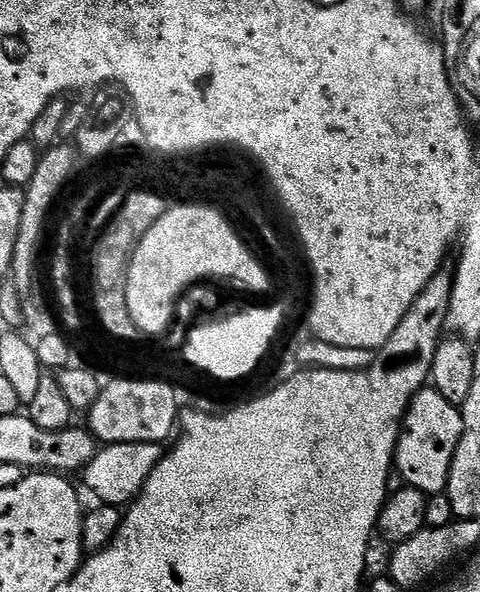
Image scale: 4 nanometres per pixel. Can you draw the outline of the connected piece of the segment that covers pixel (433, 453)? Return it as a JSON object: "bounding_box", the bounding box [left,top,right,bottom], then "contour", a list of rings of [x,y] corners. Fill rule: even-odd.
{"bounding_box":[394,388,464,496],"contour":[[[425,388],[418,391],[412,397],[412,403],[408,405],[408,412],[404,416],[400,431],[400,443],[396,445],[396,460],[394,470],[397,475],[404,477],[403,481],[416,490],[429,496],[442,494],[447,491],[448,477],[450,476],[450,464],[454,460],[454,452],[458,448],[458,440],[462,440],[462,428],[464,416],[461,407],[450,404],[442,392]]]}

